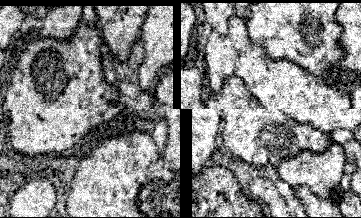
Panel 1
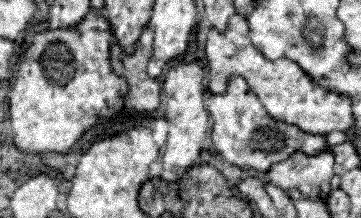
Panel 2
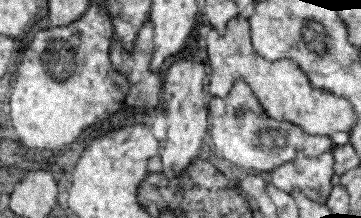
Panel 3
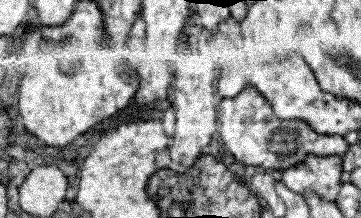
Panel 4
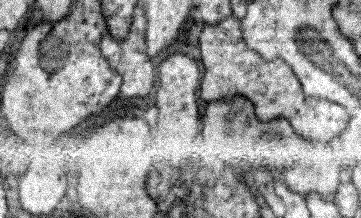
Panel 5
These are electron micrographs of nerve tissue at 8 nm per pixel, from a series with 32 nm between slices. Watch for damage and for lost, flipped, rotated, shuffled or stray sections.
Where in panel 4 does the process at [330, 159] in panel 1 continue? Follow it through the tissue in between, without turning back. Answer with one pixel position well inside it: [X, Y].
[323, 174]

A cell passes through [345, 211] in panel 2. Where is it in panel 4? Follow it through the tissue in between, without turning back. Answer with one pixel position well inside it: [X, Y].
[347, 200]

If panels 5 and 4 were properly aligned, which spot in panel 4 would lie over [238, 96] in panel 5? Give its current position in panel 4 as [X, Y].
[255, 95]

